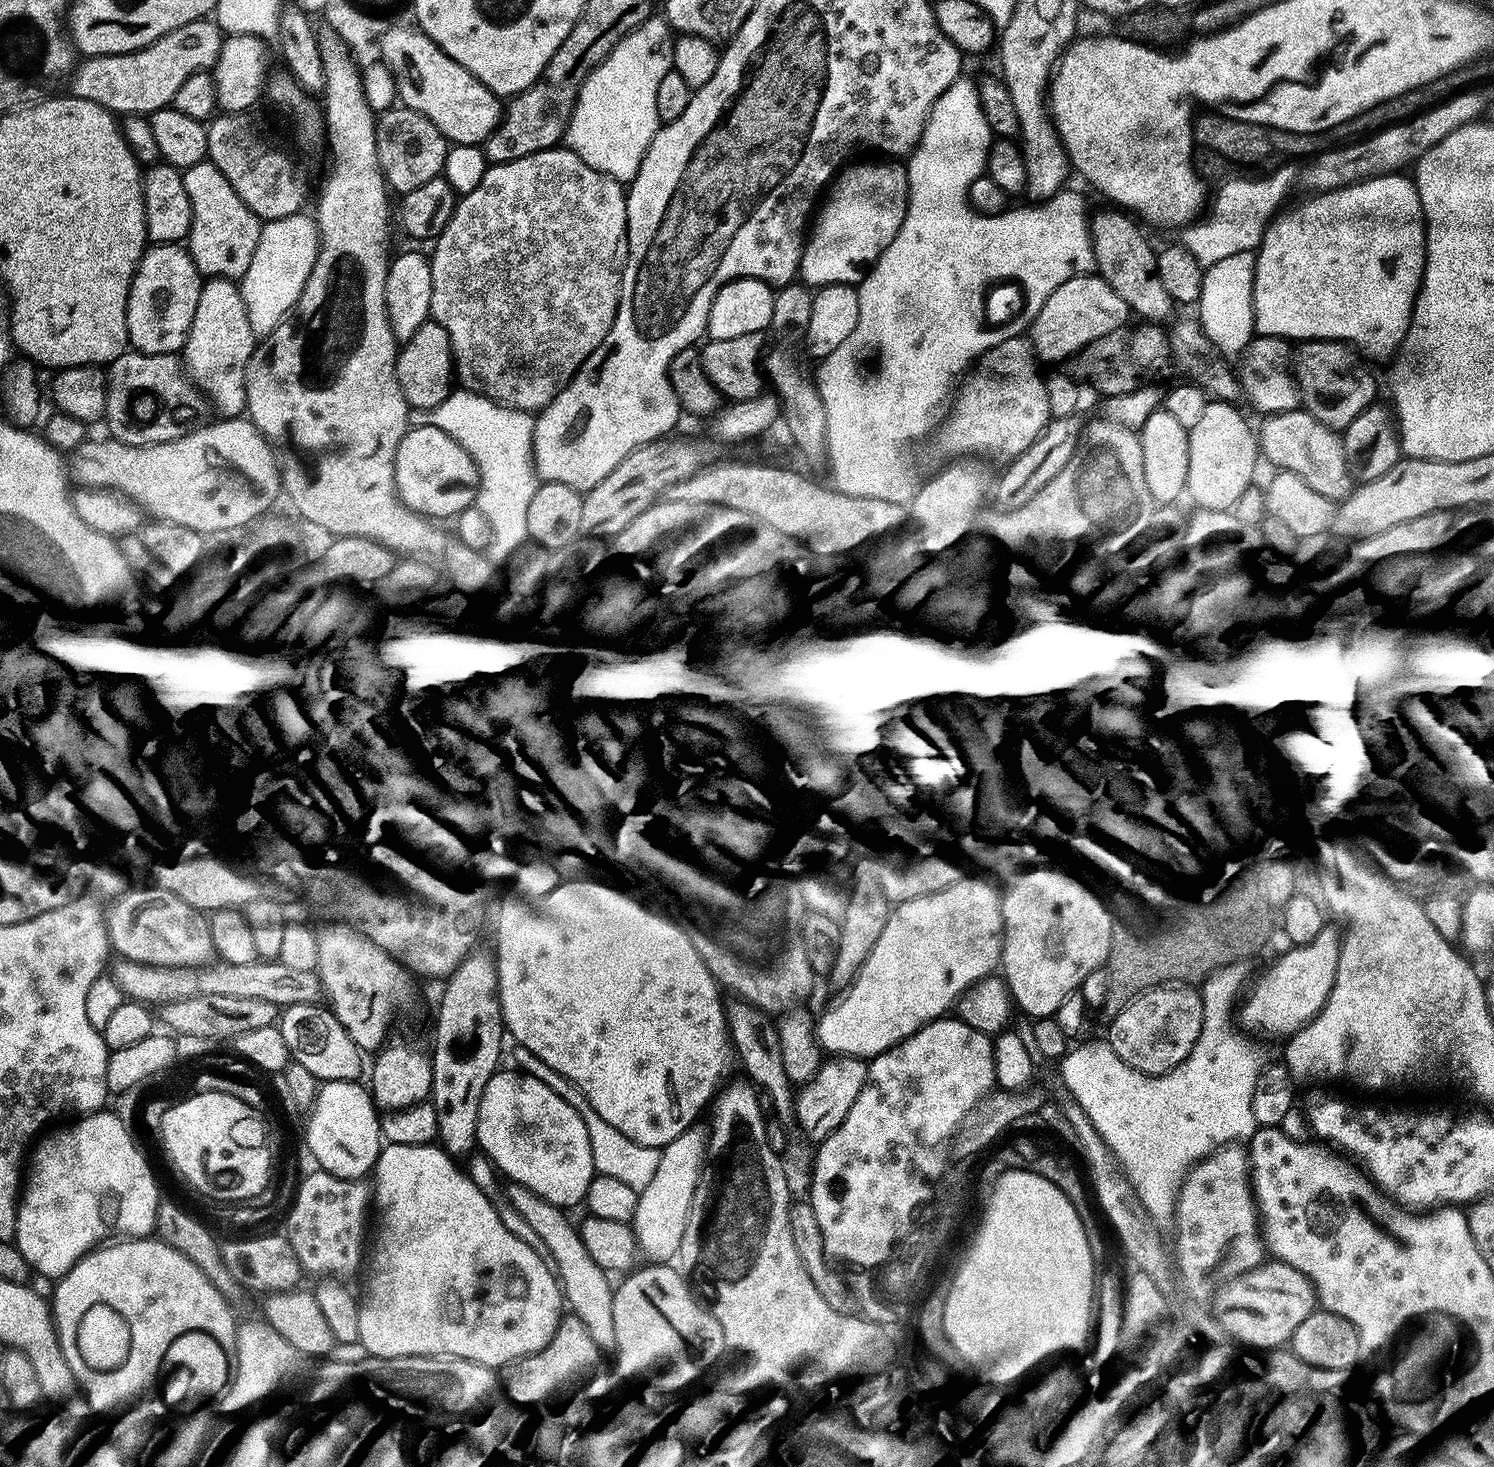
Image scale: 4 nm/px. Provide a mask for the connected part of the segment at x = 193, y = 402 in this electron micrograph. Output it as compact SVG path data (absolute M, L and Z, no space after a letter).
M125 350L107 369L108 389L106 390L106 410L103 423L108 424L107 435L130 446L145 447L150 443L170 442L182 438L193 426L205 419L206 400L199 387L190 379L181 357L176 354L146 354L135 350Z

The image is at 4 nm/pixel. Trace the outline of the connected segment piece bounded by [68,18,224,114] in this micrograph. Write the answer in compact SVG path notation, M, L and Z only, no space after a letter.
M215 19L186 22L178 30L170 30L150 46L126 54L89 56L73 69L69 93L74 97L98 102L113 114L151 114L169 107L182 82L190 74L207 72L216 64L224 41L222 29Z

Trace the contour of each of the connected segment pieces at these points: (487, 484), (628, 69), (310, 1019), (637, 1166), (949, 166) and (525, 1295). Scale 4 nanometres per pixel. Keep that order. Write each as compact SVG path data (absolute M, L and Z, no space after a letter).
M458 388L432 409L413 409L409 413L409 423L413 427L434 425L443 429L472 457L479 471L479 490L474 506L490 522L492 541L489 551L506 558L514 550L523 549L523 544L529 541L527 511L542 483L532 461L535 417L529 412L500 404L475 389Z
M651 16L624 36L611 54L584 79L584 85L576 95L576 105L568 123L568 130L564 133L563 143L571 152L578 154L578 158L582 158L586 166L613 176L621 182L631 182L638 174L643 156L662 124L656 109L658 82L662 82L663 76L672 71L673 42L674 34L667 21L660 16Z
M323 1003L290 1005L278 1016L278 1027L286 1042L286 1050L293 1061L300 1063L320 1082L329 1080L354 1080L360 1077L360 1056L362 1049L346 1034L332 1009Z
M519 1046L513 1047L513 1049L512 1060L516 1063L513 1065L519 1071L525 1072L527 1076L538 1078L538 1082L546 1082L546 1086L550 1086L550 1090L554 1090L554 1094L558 1094L558 1098L562 1098L566 1102L566 1106L571 1106L574 1114L578 1114L578 1118L582 1118L582 1122L586 1122L586 1134L590 1134L590 1154L594 1158L597 1173L624 1182L638 1194L646 1186L650 1186L650 1182L658 1170L661 1149L651 1148L626 1138L626 1134L622 1134L622 1130L610 1126L610 1122L606 1122L606 1118L600 1116L598 1110L594 1110L590 1106L590 1102L586 1102L584 1095L569 1080L562 1078L562 1074L558 1074L558 1070L546 1066L546 1062L542 1062L542 1058L538 1058L530 1050Z
M961 78L953 82L940 95L938 102L934 102L932 112L924 124L924 133L907 157L908 209L902 226L898 234L894 234L890 246L886 246L875 264L867 269L864 279L858 285L860 293L858 326L854 326L854 334L850 334L850 338L846 338L846 342L821 363L824 365L820 368L820 376L818 375L818 387L826 410L826 438L828 439L826 464L832 467L833 482L831 483L835 491L843 492L845 496L861 496L890 504L900 504L905 502L904 500L911 501L918 488L916 472L912 469L912 440L922 439L928 431L929 435L939 425L942 419L940 407L944 403L944 407L949 403L958 381L969 371L967 368L979 356L1003 349L1005 347L1003 344L1007 340L1012 340L1015 336L1022 335L1023 332L1025 335L1031 329L1038 310L1042 310L1046 298L1050 298L1050 294L1054 294L1054 290L1058 290L1062 282L1075 276L1087 276L1096 267L1089 232L1090 211L1088 212L1083 198L1076 192L1061 190L1048 200L1028 206L1030 208L1013 207L997 216L983 216L981 212L975 212L972 209L972 205L968 203L968 187L970 182L974 182L974 178L985 175L988 166L988 151L992 149L993 143L994 135L991 126L987 122L986 114L980 108L980 94L977 85L975 83L972 85L967 78Z
M385 1143L376 1160L374 1177L374 1224L376 1220L376 1241L371 1241L370 1255L366 1260L368 1272L368 1289L364 1292L364 1300L359 1301L358 1334L359 1347L364 1347L369 1357L377 1360L389 1360L399 1356L457 1356L463 1360L473 1360L482 1366L493 1370L503 1369L514 1360L534 1354L550 1342L557 1325L562 1319L562 1293L559 1283L550 1267L549 1261L539 1251L535 1252L520 1236L515 1236L504 1225L502 1217L496 1213L494 1205L488 1201L488 1196L456 1166L457 1161L449 1156L443 1148L435 1143L422 1146L398 1146Z

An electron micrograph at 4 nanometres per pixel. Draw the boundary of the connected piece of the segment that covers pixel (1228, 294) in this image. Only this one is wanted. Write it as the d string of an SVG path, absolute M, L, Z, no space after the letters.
M1238 250L1222 262L1207 265L1202 294L1198 305L1198 319L1205 334L1221 353L1240 352L1256 332L1256 312L1252 309L1252 287L1256 277L1256 252Z

